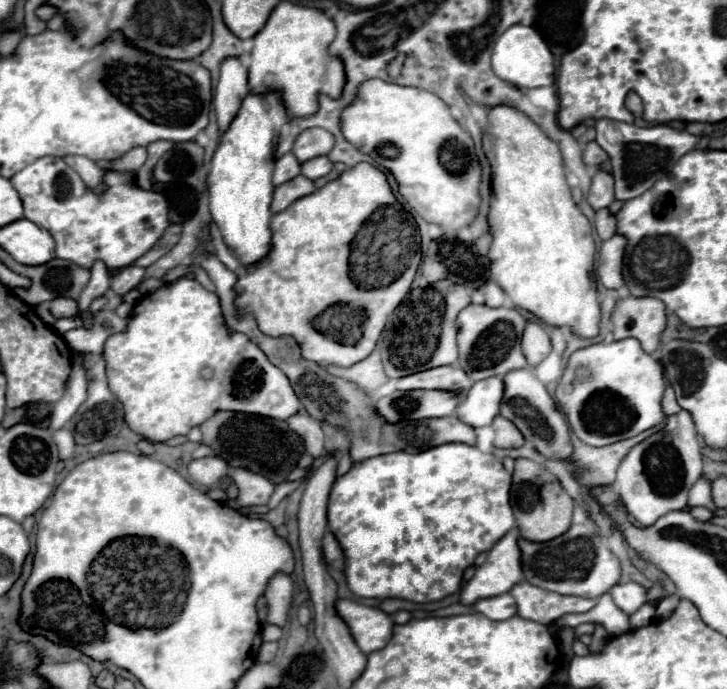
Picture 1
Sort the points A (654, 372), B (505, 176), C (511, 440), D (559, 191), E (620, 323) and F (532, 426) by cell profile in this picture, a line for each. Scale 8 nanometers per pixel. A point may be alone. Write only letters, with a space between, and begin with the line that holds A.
A
B D
C
E
F

